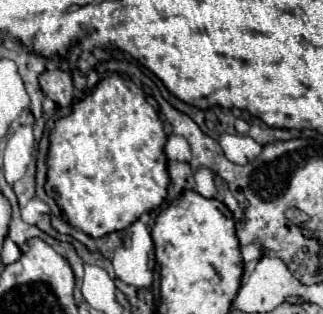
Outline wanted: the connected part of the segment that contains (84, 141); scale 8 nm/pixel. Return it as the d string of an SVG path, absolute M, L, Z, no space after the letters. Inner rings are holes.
M120 73L106 75L84 99L80 99L72 113L60 117L50 135L48 151L48 175L46 193L56 199L60 209L66 213L68 223L88 233L90 237L102 237L112 231L122 231L132 225L142 213L154 211L166 197L170 183L168 159L164 153L166 145L164 123L158 111L146 101L146 93L130 77Z

